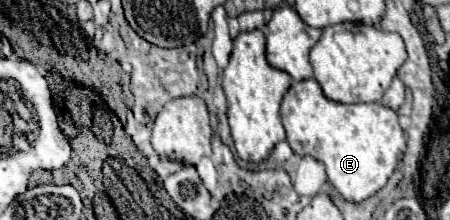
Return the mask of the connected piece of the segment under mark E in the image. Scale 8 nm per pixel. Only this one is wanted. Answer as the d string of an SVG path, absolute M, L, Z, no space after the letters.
M315 79L291 85L281 103L281 119L291 149L301 157L311 155L321 161L329 183L351 203L361 203L383 189L407 149L405 133L393 109L379 103L343 105L329 101Z

